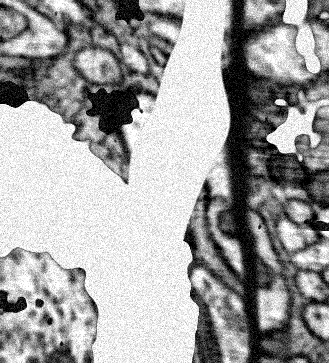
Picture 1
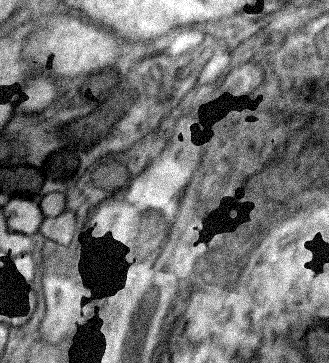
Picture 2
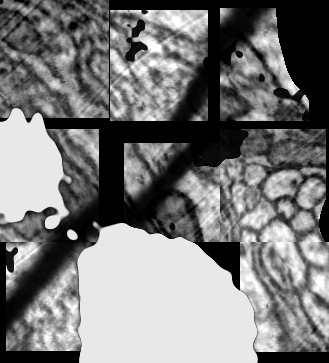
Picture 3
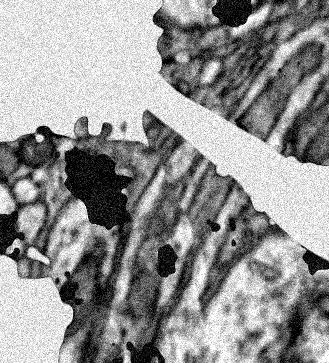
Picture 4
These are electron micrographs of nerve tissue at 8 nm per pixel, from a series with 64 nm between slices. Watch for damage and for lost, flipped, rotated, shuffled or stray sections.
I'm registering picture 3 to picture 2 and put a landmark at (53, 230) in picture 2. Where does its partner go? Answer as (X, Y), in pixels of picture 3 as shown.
(251, 197)

